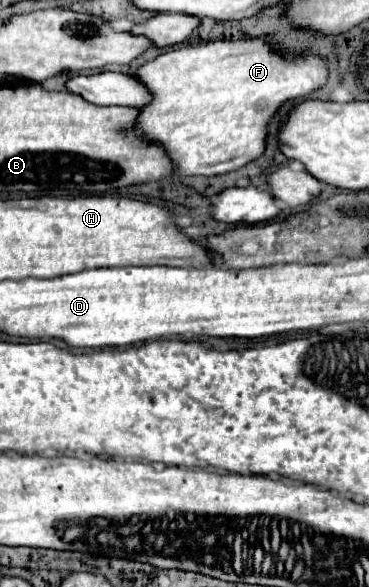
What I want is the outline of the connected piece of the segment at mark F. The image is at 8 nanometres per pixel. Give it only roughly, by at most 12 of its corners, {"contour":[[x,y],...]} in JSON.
{"contour":[[266,39],[158,55],[134,133],[174,173],[264,153],[268,119],[326,83]]}

